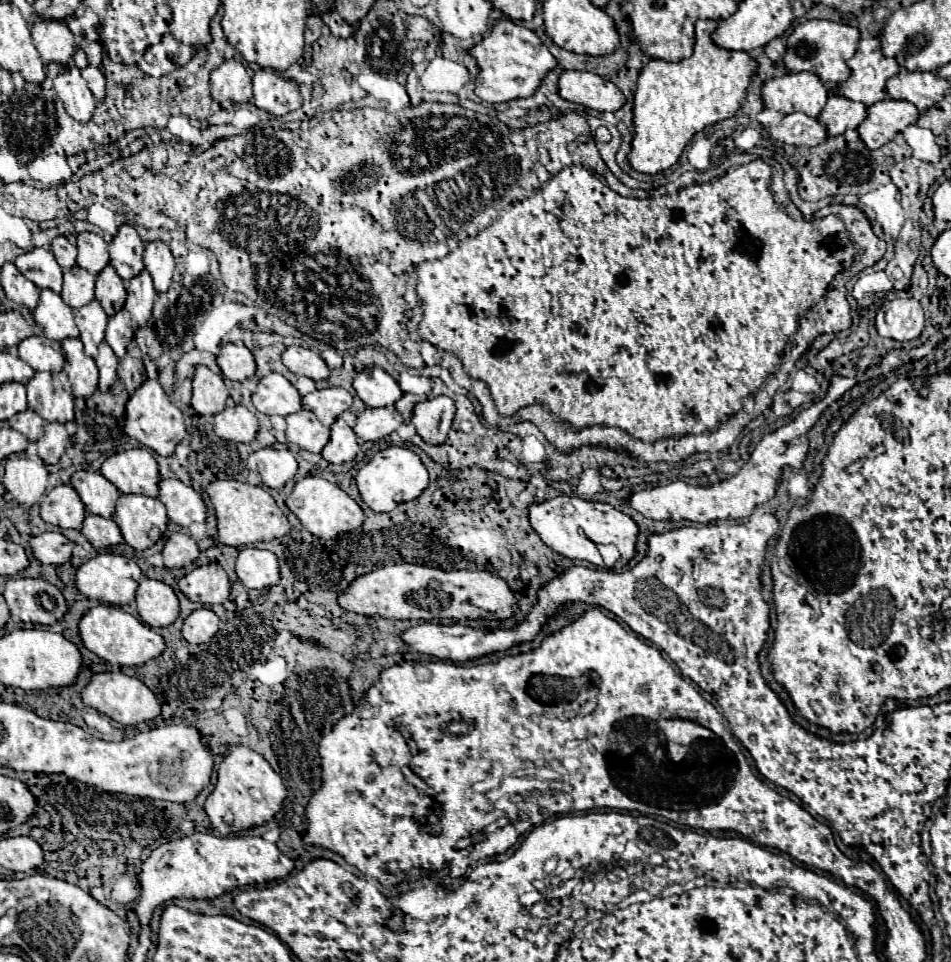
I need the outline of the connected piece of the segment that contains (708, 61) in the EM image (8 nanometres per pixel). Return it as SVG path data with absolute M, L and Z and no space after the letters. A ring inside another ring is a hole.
M697 21L695 25L695 47L693 55L687 59L681 59L679 63L667 63L661 59L651 59L637 77L635 87L635 105L633 105L633 141L631 151L627 155L631 167L639 173L655 175L659 171L665 171L673 167L679 161L681 151L691 141L691 137L705 129L707 125L713 125L717 121L723 121L731 117L739 107L741 99L745 97L747 85L751 81L751 75L757 67L757 63L743 51L727 51L717 47L711 41L711 33L715 31L717 21Z

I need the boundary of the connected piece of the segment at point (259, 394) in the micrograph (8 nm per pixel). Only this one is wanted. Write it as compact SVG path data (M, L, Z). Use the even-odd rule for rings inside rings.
M269 373L257 383L253 405L265 415L291 415L301 409L299 391L279 373Z

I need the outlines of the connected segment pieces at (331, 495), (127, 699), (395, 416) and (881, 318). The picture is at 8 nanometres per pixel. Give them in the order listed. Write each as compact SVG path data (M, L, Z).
M307 475L301 481L297 481L285 503L287 503L289 511L301 521L301 525L309 533L313 533L321 539L331 539L339 533L357 529L365 521L363 509L345 491L341 491L335 483L329 483L329 481L325 481L321 477L313 477L313 475Z
M95 673L87 687L81 691L81 699L87 707L97 709L121 725L135 725L155 719L161 711L157 697L137 677L129 677L125 673Z
M365 407L363 411L357 411L357 423L353 431L357 433L359 439L363 441L377 441L387 437L389 433L397 431L399 425L403 423L403 417L395 407Z
M891 299L885 301L875 317L875 327L881 337L909 341L923 331L923 309L917 299Z

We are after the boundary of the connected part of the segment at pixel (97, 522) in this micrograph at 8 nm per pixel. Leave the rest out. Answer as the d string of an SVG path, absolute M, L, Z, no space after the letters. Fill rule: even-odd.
M93 513L85 515L81 533L95 549L123 543L123 537L121 537L117 523L113 519L103 519L103 517L97 517Z

